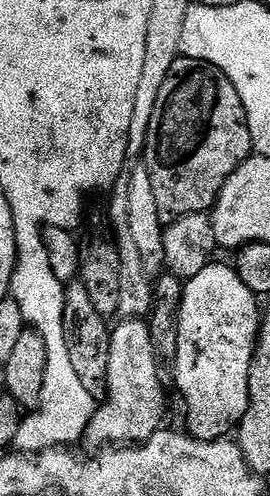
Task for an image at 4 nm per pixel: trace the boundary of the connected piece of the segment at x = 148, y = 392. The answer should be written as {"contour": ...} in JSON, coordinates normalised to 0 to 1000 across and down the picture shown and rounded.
{"contour":[[[485,641],[474,645],[437,647],[437,657],[422,655],[415,659],[415,673],[407,677],[407,734],[400,736],[396,762],[400,762],[400,800],[385,804],[363,817],[356,831],[344,833],[344,845],[337,855],[322,863],[322,871],[311,879],[311,889],[348,891],[348,901],[374,903],[393,895],[519,895],[548,887],[559,877],[567,877],[581,867],[600,865],[604,853],[596,851],[611,843],[611,798],[619,798],[619,786],[589,770],[589,742],[578,734],[574,722],[574,702],[559,694],[559,669],[552,667],[548,647],[526,645],[519,641]]]}

